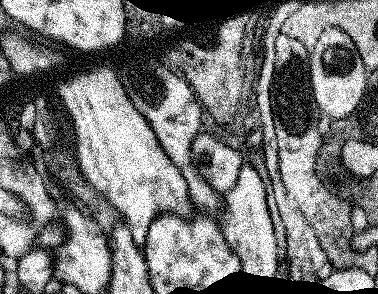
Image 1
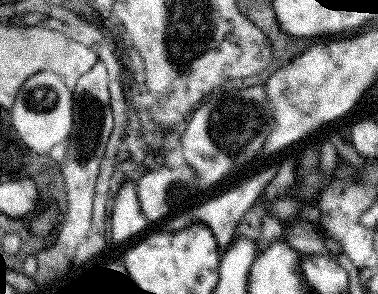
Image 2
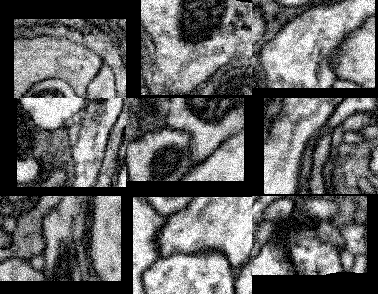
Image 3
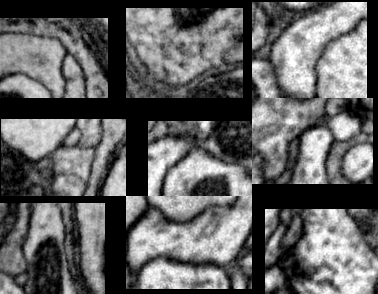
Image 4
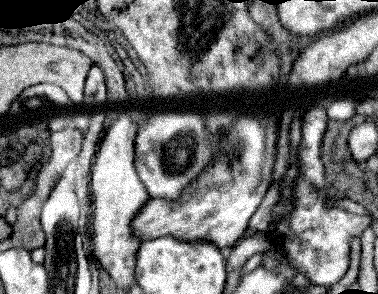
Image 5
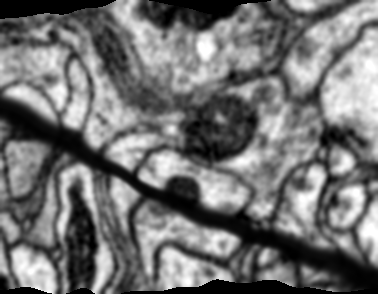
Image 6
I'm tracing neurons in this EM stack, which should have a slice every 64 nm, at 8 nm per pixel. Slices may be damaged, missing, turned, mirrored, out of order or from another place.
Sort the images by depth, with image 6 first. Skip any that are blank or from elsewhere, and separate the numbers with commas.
6, 4, 5, 3, 2, 1

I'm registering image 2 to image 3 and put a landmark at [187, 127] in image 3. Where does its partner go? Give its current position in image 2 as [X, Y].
[207, 162]

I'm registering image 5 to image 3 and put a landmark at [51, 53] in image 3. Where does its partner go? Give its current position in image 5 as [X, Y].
[43, 60]

